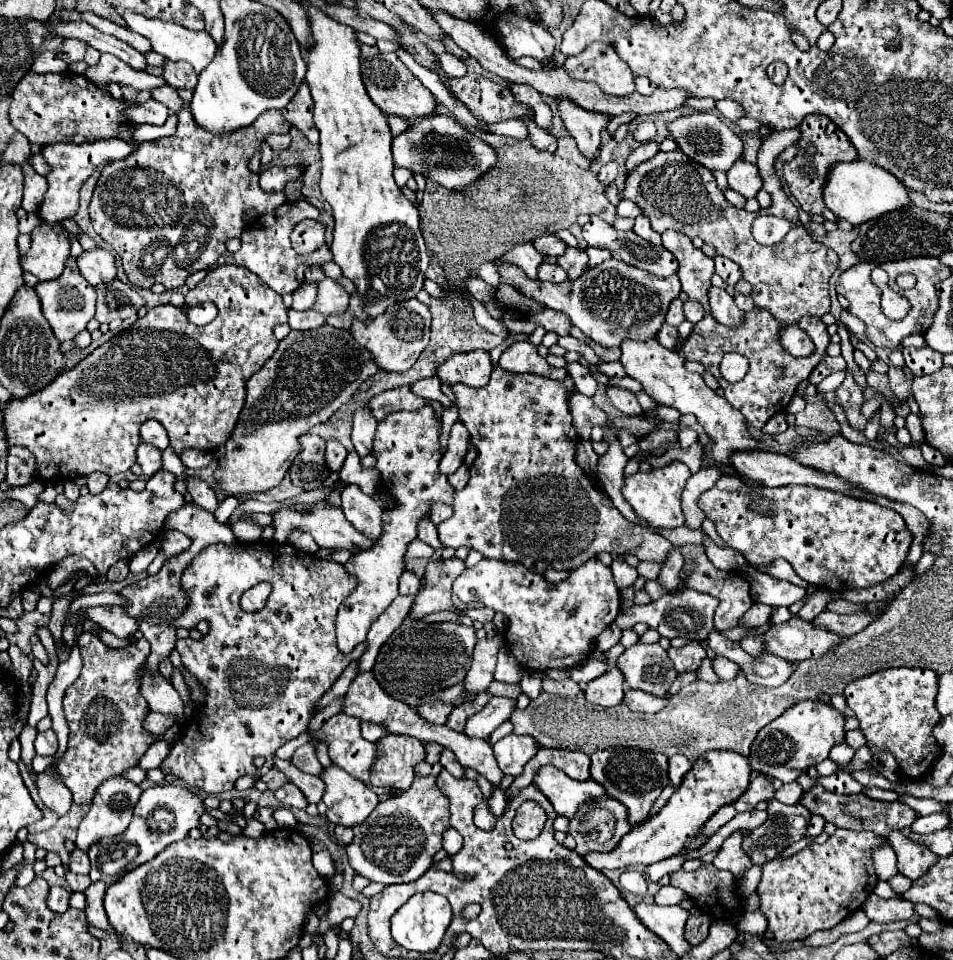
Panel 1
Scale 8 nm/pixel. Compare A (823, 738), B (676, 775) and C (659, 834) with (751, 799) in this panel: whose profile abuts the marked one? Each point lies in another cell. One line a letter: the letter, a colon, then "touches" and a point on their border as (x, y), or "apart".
A: touches (762, 772)
B: apart
C: touches (745, 790)

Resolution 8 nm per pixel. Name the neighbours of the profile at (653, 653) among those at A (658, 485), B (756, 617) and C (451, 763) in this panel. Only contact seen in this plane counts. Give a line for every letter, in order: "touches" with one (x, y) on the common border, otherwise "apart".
A: apart
B: apart
C: apart

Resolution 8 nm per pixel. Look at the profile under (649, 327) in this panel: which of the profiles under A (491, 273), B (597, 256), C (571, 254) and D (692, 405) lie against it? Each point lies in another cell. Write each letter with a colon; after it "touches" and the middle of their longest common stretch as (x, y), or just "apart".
A: touches (498, 272)
B: touches (600, 262)
C: touches (579, 276)
D: touches (635, 339)

